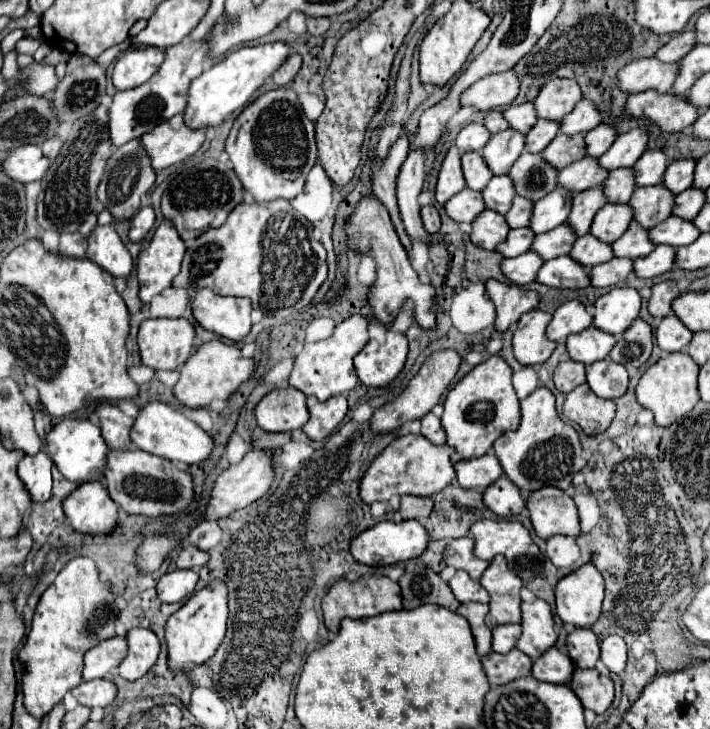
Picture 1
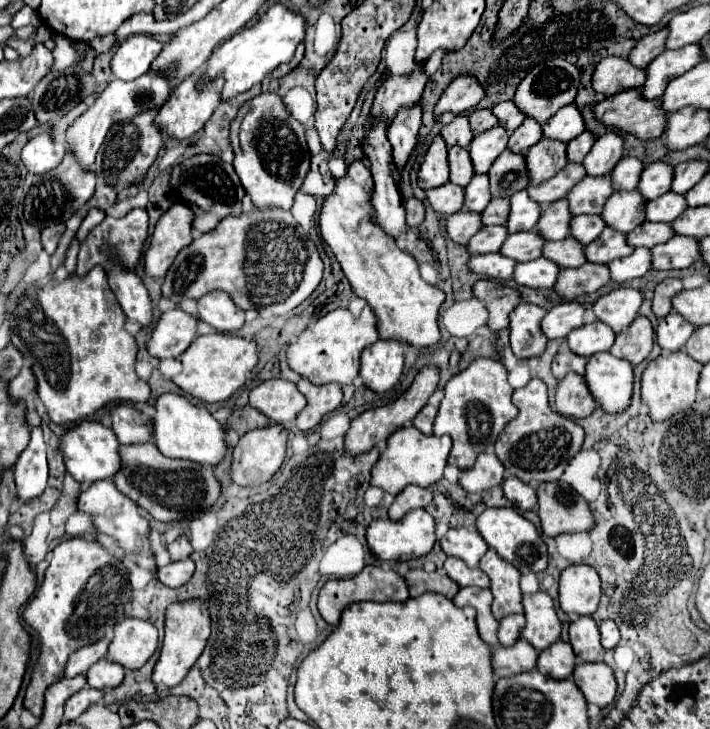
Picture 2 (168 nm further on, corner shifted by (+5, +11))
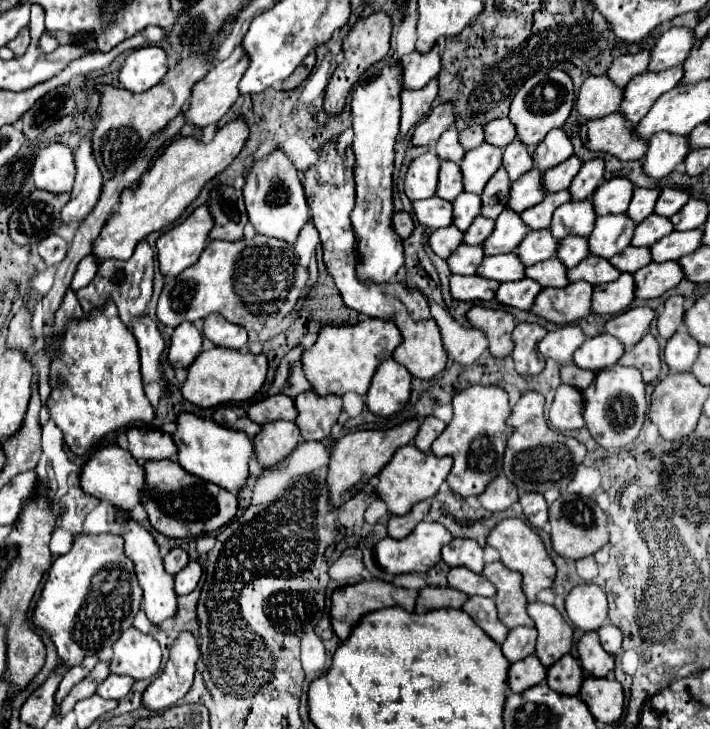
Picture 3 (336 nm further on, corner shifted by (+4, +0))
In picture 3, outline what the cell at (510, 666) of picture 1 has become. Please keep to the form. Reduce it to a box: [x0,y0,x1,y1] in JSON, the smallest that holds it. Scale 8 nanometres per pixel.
[510,655,546,693]

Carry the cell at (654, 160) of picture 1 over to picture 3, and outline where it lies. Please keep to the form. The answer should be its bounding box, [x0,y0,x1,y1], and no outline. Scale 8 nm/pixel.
[592,177,634,215]

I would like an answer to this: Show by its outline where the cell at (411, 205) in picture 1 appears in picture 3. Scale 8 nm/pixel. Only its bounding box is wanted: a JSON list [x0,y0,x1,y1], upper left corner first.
[400,79,438,135]

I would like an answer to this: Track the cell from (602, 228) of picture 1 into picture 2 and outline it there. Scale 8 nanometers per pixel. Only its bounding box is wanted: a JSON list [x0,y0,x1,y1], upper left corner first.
[571,216,607,244]

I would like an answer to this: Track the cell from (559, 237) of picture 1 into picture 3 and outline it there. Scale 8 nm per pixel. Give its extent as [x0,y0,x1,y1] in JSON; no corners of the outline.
[476,253,524,283]

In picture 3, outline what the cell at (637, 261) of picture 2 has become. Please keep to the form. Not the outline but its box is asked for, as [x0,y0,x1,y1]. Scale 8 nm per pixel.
[592,273,634,315]

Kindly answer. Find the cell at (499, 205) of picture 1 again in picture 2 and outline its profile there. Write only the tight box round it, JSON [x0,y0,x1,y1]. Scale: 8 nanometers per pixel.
[465,174,491,212]

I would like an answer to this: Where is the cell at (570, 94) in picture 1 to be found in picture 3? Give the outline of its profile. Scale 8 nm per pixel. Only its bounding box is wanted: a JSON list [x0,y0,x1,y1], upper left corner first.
[508,69,574,147]

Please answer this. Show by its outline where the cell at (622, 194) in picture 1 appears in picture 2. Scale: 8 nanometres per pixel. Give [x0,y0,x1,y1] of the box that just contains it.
[567,176,613,214]

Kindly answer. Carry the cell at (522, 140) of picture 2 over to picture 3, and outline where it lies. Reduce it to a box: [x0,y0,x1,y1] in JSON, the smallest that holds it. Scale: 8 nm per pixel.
[502,139,534,181]

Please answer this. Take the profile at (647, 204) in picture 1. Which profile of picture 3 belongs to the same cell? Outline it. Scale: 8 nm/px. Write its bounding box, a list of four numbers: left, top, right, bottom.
[588,215,636,259]

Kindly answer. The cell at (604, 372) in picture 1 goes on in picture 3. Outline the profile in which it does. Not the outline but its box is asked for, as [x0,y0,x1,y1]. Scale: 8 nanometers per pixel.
[584,365,646,449]

